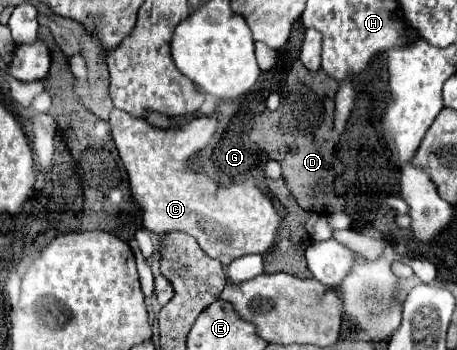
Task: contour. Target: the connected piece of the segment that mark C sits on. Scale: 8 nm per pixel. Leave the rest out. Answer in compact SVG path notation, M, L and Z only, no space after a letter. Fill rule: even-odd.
M113 109L109 123L119 157L129 173L131 195L143 209L145 229L153 233L183 231L225 267L241 255L265 253L273 245L281 219L267 195L253 183L217 187L205 173L187 169L187 159L211 141L217 129L213 117L197 117L183 129L157 129L139 117Z

